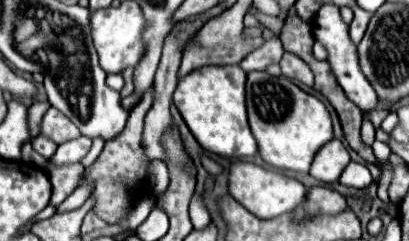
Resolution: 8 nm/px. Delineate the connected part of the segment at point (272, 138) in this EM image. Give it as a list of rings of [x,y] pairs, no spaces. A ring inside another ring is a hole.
[[[266,71],[248,73],[246,107],[252,135],[258,141],[258,153],[276,169],[308,173],[320,147],[334,139],[332,119],[324,103],[286,77],[272,77]]]

